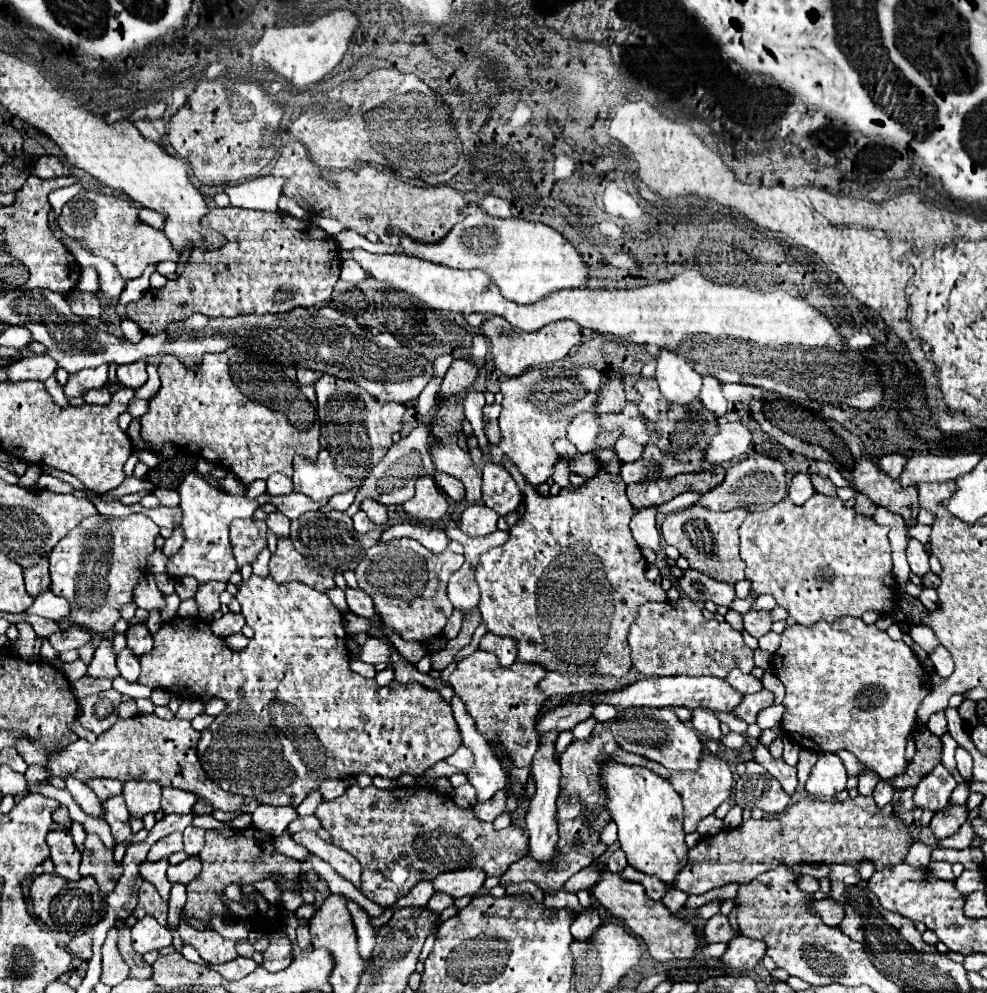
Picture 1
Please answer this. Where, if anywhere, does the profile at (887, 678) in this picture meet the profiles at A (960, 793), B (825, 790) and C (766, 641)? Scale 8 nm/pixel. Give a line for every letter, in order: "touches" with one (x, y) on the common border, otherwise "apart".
A: apart
B: touches (827, 752)
C: touches (779, 645)

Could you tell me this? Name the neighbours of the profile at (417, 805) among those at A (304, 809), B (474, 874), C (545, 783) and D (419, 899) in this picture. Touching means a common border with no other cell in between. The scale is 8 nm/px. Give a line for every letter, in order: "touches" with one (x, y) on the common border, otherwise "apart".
A: touches (317, 806)
B: touches (456, 869)
C: touches (528, 842)
D: touches (410, 890)

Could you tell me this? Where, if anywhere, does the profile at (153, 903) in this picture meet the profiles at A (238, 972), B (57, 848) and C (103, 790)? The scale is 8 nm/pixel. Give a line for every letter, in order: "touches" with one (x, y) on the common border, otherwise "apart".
A: apart
B: apart
C: apart

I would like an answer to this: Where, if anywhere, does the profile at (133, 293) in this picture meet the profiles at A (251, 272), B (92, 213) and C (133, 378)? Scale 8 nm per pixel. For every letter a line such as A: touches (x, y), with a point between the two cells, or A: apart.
A: touches (134, 301)
B: touches (142, 273)
C: apart

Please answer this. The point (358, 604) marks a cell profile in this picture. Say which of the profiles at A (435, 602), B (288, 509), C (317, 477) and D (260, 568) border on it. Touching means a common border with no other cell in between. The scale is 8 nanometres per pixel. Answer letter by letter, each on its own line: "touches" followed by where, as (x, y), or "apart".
A: touches (372, 601)
B: apart
C: apart
D: apart

